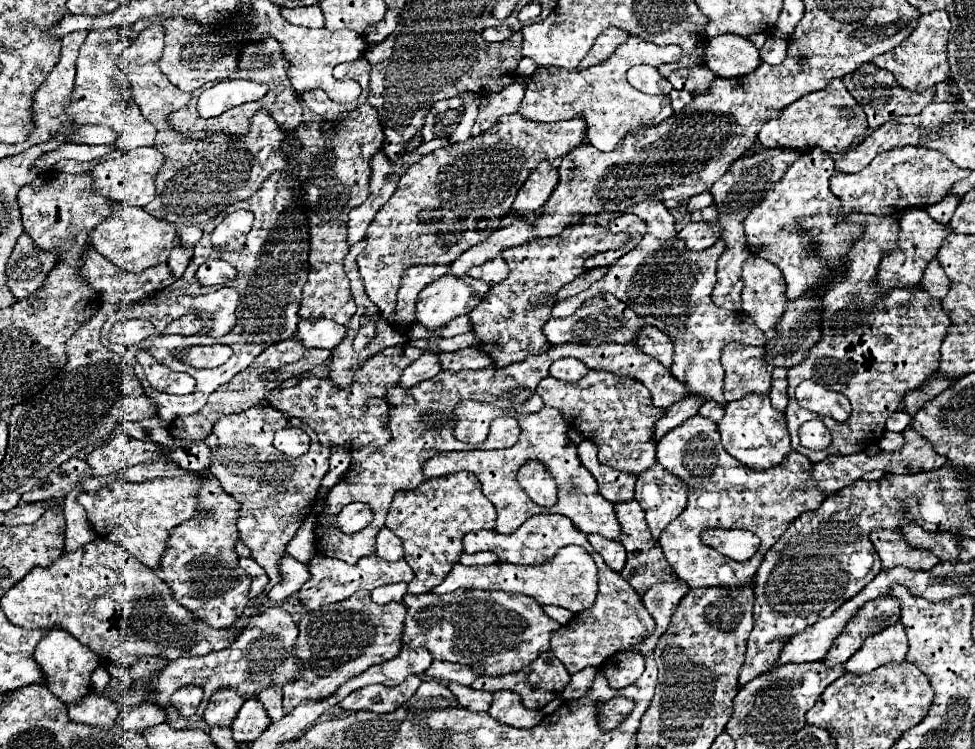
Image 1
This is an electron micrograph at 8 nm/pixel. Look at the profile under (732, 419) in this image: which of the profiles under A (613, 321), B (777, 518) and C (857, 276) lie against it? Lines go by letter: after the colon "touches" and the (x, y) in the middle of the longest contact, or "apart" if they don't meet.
A: apart
B: touches (742, 462)
C: touches (788, 431)

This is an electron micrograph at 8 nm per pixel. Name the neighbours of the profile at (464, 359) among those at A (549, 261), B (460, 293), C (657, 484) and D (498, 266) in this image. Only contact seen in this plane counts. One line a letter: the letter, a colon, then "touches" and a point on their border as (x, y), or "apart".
A: touches (488, 354)
B: apart
C: apart
D: apart

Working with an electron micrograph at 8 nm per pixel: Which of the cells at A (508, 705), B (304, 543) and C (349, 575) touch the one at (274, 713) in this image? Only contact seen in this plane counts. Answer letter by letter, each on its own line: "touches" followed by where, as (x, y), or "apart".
A: apart
B: apart
C: apart

